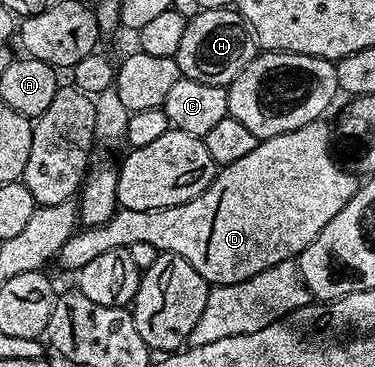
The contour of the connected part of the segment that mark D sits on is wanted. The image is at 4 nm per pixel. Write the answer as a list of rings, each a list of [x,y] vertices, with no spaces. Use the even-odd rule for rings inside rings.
[[[323,119],[315,120],[293,132],[261,139],[254,146],[254,150],[250,150],[250,154],[246,154],[246,158],[238,158],[238,162],[230,162],[223,165],[210,182],[208,189],[202,194],[198,194],[190,202],[179,204],[178,206],[170,206],[169,208],[159,208],[158,210],[120,208],[105,224],[77,230],[66,242],[66,246],[62,246],[62,250],[56,259],[57,263],[61,264],[69,274],[75,274],[79,272],[82,266],[86,266],[86,262],[92,261],[93,258],[98,258],[98,254],[106,254],[106,250],[114,250],[115,248],[128,249],[130,246],[134,246],[134,242],[147,242],[149,246],[154,246],[160,253],[169,252],[170,254],[178,254],[182,258],[186,258],[186,262],[190,262],[190,266],[194,266],[194,270],[198,270],[198,274],[202,274],[202,278],[208,281],[209,285],[215,286],[217,284],[237,284],[246,278],[254,278],[254,274],[262,274],[262,270],[270,270],[270,266],[278,266],[278,262],[286,262],[299,257],[301,250],[306,246],[310,246],[310,242],[314,242],[314,238],[318,238],[322,226],[326,226],[326,222],[330,222],[330,218],[334,218],[334,214],[338,214],[338,210],[342,210],[342,206],[346,206],[346,202],[350,202],[350,198],[356,193],[358,187],[357,177],[347,167],[344,167],[344,169],[336,165],[337,157],[334,155],[334,136],[330,131],[329,125],[327,128],[324,123]]]

